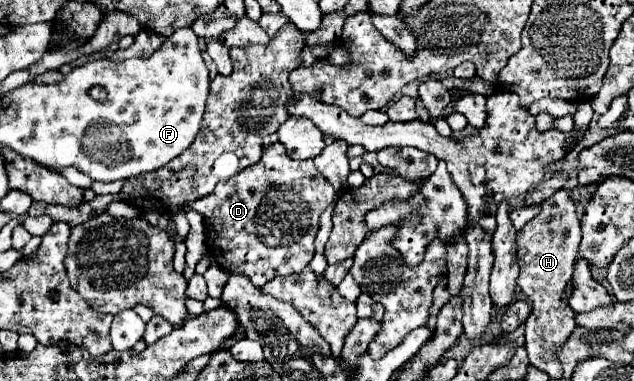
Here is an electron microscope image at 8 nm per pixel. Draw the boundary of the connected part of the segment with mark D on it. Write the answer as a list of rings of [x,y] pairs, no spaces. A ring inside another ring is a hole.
[[[272,143],[264,149],[262,159],[254,167],[248,167],[238,175],[230,177],[228,181],[218,183],[216,189],[206,195],[206,199],[194,201],[192,207],[204,217],[204,225],[208,231],[208,249],[214,261],[228,273],[242,273],[250,277],[256,287],[262,287],[276,275],[292,275],[308,267],[314,257],[318,215],[334,201],[334,195],[334,187],[310,159],[294,161],[288,157],[286,147],[282,147],[282,143]],[[306,211],[312,219],[310,225],[302,225],[300,221],[300,215]]]

